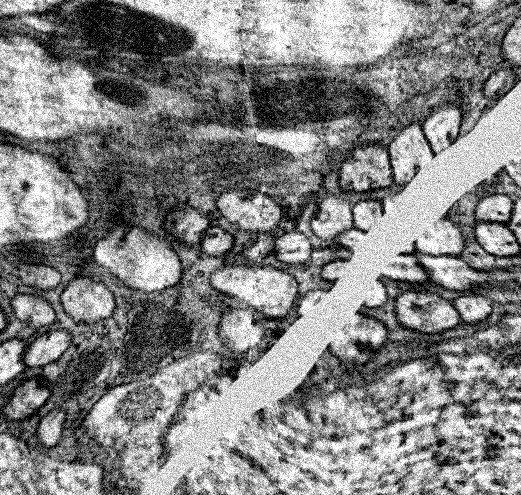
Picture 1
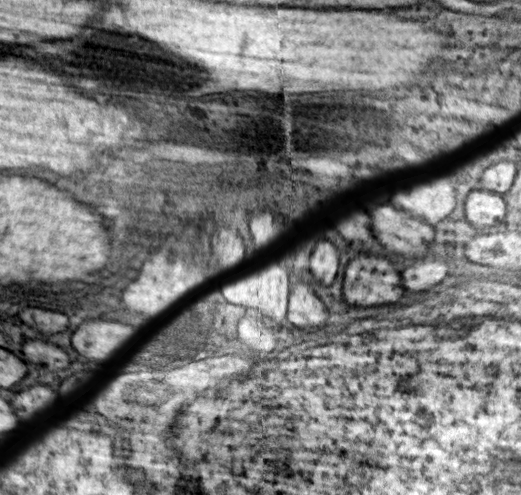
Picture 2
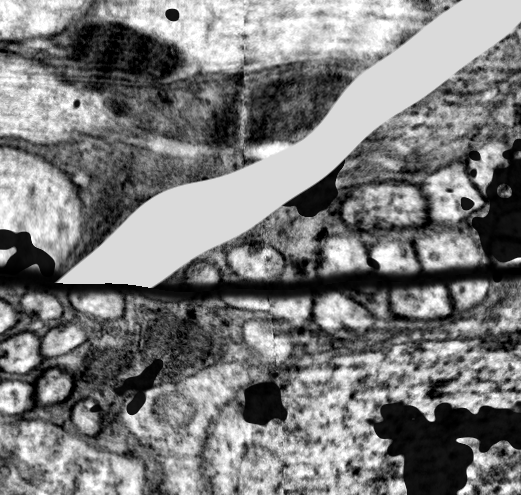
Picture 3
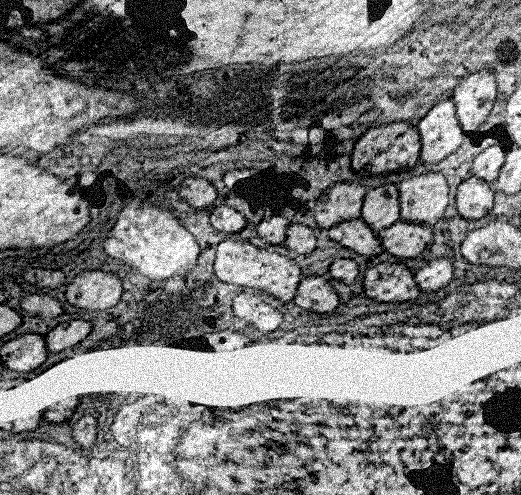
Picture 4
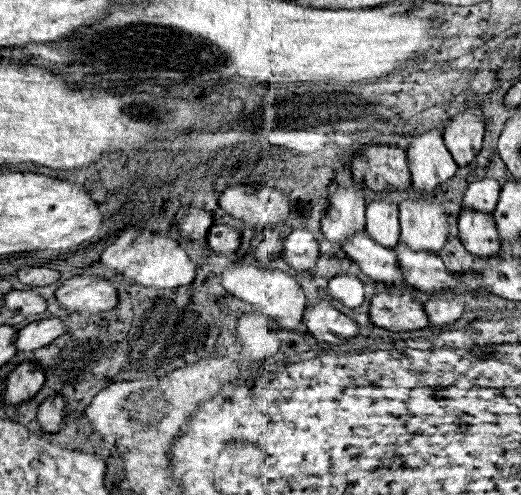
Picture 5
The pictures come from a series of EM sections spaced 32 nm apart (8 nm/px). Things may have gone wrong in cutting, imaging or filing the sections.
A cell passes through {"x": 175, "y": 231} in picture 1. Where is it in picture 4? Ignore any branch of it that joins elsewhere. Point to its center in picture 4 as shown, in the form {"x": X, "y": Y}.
{"x": 198, "y": 192}

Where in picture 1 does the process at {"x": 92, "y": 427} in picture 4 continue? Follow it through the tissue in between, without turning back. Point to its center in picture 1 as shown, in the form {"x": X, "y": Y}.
{"x": 50, "y": 428}

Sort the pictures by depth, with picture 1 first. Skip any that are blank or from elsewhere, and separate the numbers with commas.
1, 5, 3, 2, 4

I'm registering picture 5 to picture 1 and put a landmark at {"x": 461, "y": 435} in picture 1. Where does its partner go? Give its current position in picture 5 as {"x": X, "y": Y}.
{"x": 431, "y": 412}

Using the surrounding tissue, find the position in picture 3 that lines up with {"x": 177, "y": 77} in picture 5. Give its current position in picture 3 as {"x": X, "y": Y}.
{"x": 144, "y": 80}

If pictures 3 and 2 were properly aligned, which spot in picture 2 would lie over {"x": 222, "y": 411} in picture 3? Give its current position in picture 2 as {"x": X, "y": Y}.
{"x": 200, "y": 394}

